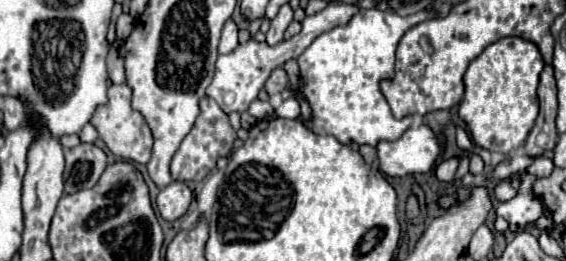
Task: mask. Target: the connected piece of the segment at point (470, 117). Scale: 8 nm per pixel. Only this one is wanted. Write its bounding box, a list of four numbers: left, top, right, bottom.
[458,37,544,153]

